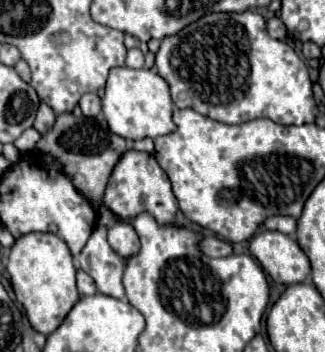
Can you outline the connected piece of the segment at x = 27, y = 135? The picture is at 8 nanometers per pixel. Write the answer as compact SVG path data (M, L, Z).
M26 129L22 135L20 135L20 139L16 139L16 147L22 151L22 153L26 153L26 151L32 151L34 147L36 147L36 141L40 141L40 133L36 131L36 129Z

